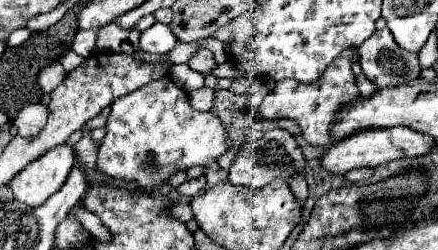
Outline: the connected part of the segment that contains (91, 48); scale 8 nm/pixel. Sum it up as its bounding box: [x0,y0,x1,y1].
[73,30,95,56]

